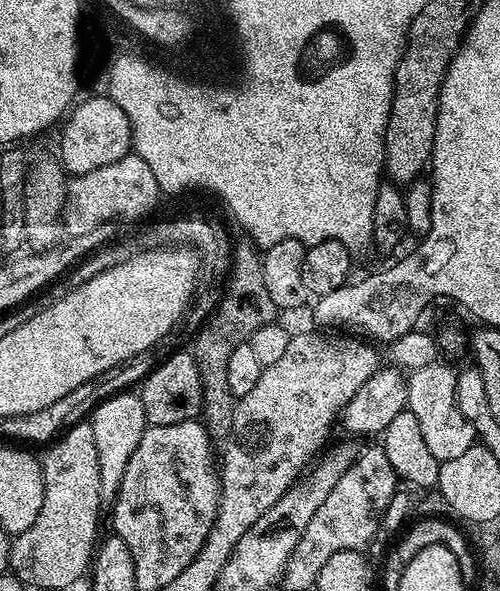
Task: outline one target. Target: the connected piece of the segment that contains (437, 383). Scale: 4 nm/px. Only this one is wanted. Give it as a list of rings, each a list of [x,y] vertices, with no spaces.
[[[436,362],[408,373],[407,410],[415,414],[416,420],[427,441],[431,454],[439,461],[462,456],[478,439],[473,424],[461,413],[457,405],[457,376],[449,364]]]

